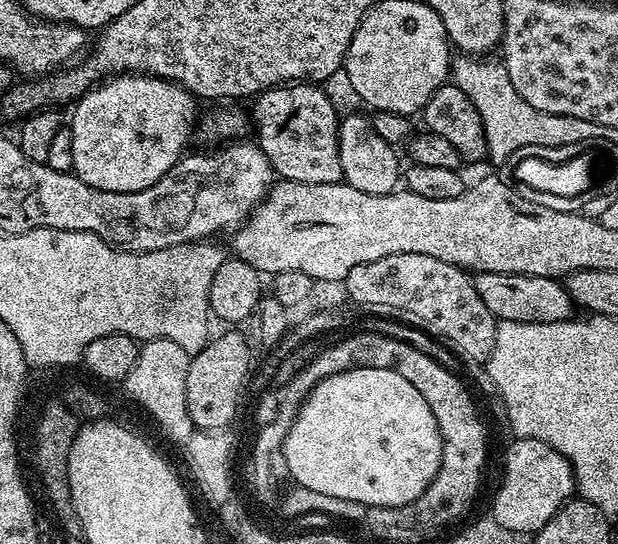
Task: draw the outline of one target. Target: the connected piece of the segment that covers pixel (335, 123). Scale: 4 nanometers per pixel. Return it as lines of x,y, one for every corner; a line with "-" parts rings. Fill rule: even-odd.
285,84
271,90
261,90
251,103
250,122
256,126
255,141
261,152
270,160
273,171
281,179
302,184
334,184
343,179
342,156
338,156
338,136
340,123
336,106
328,99
328,94
316,84

